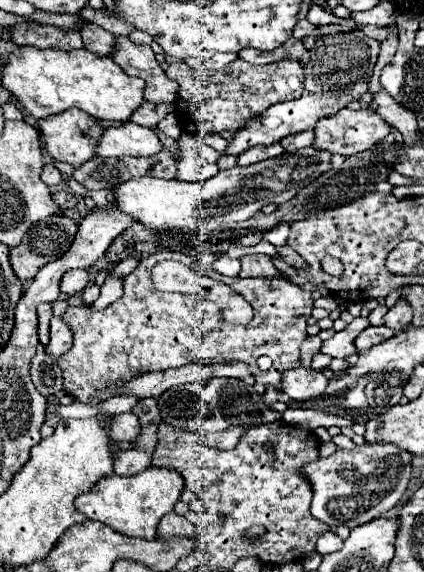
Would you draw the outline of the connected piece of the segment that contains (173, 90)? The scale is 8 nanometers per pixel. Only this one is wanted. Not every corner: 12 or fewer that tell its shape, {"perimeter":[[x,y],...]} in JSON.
{"perimeter":[[116,38],[112,60],[146,82],[144,100],[176,104],[170,80],[150,46]]}

